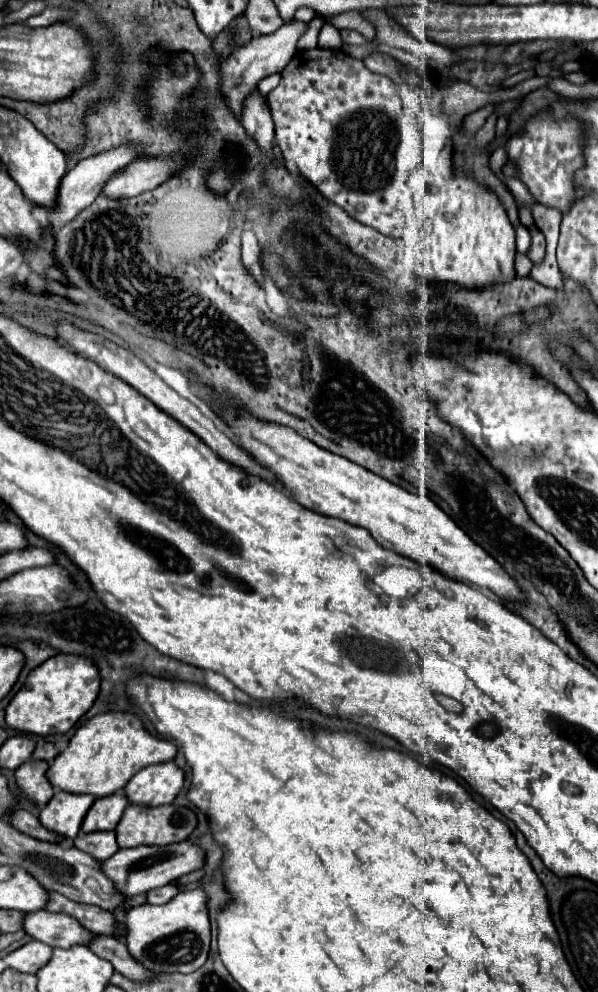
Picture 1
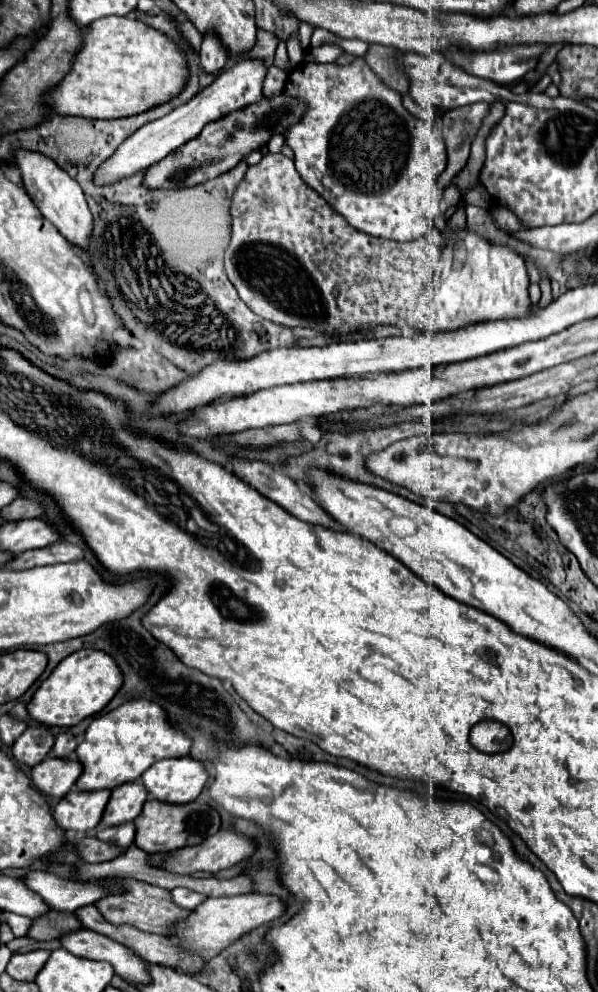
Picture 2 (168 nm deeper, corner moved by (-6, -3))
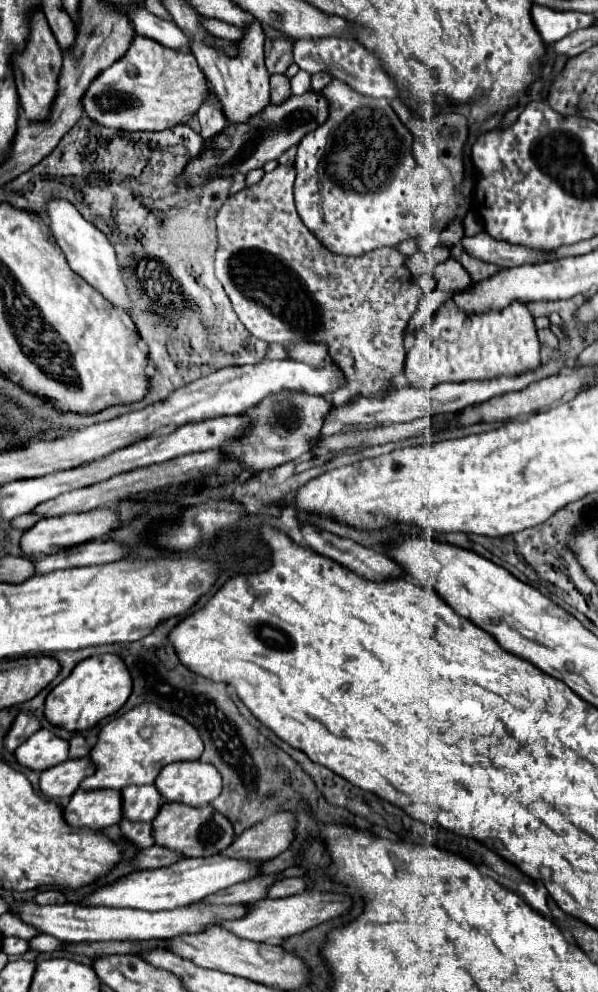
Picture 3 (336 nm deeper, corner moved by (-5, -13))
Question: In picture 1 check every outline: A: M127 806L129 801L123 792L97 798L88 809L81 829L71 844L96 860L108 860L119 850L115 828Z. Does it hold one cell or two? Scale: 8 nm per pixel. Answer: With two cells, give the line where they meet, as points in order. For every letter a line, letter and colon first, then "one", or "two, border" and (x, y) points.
A: two, border (114, 831), (109, 829), (79, 833)

